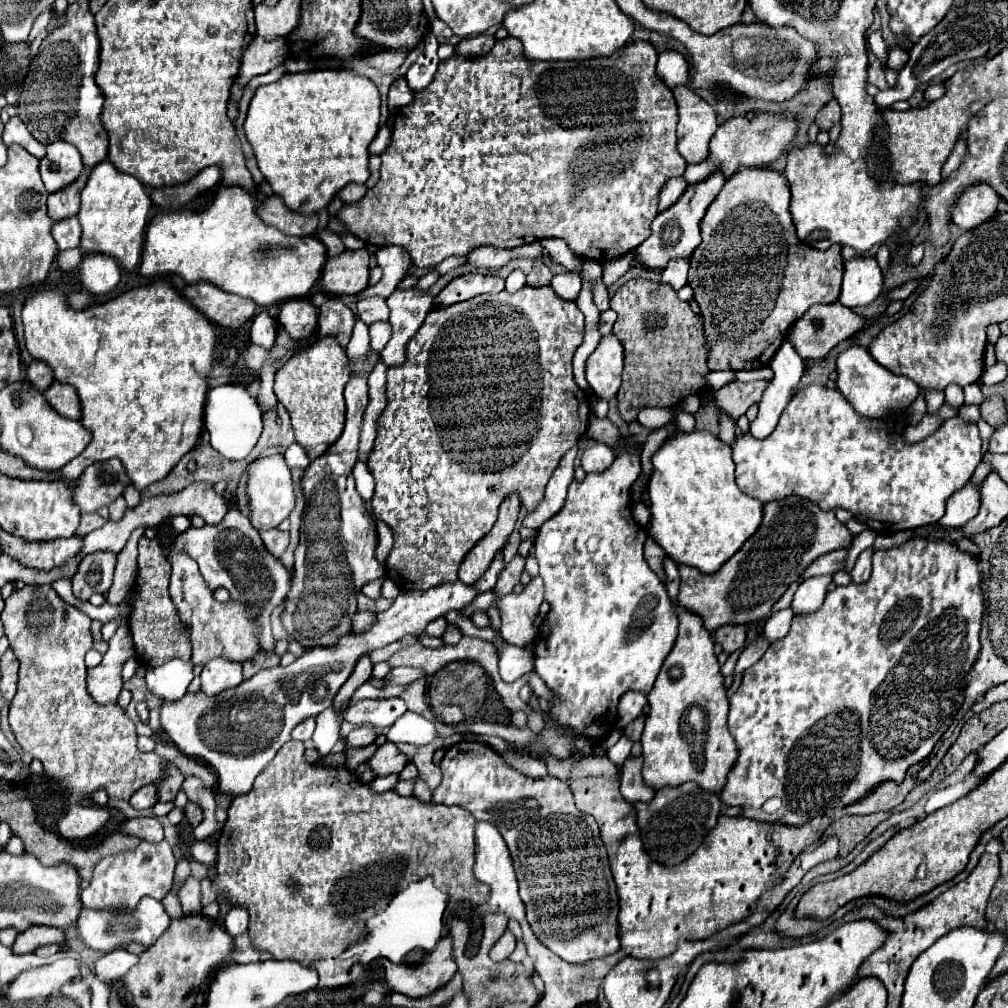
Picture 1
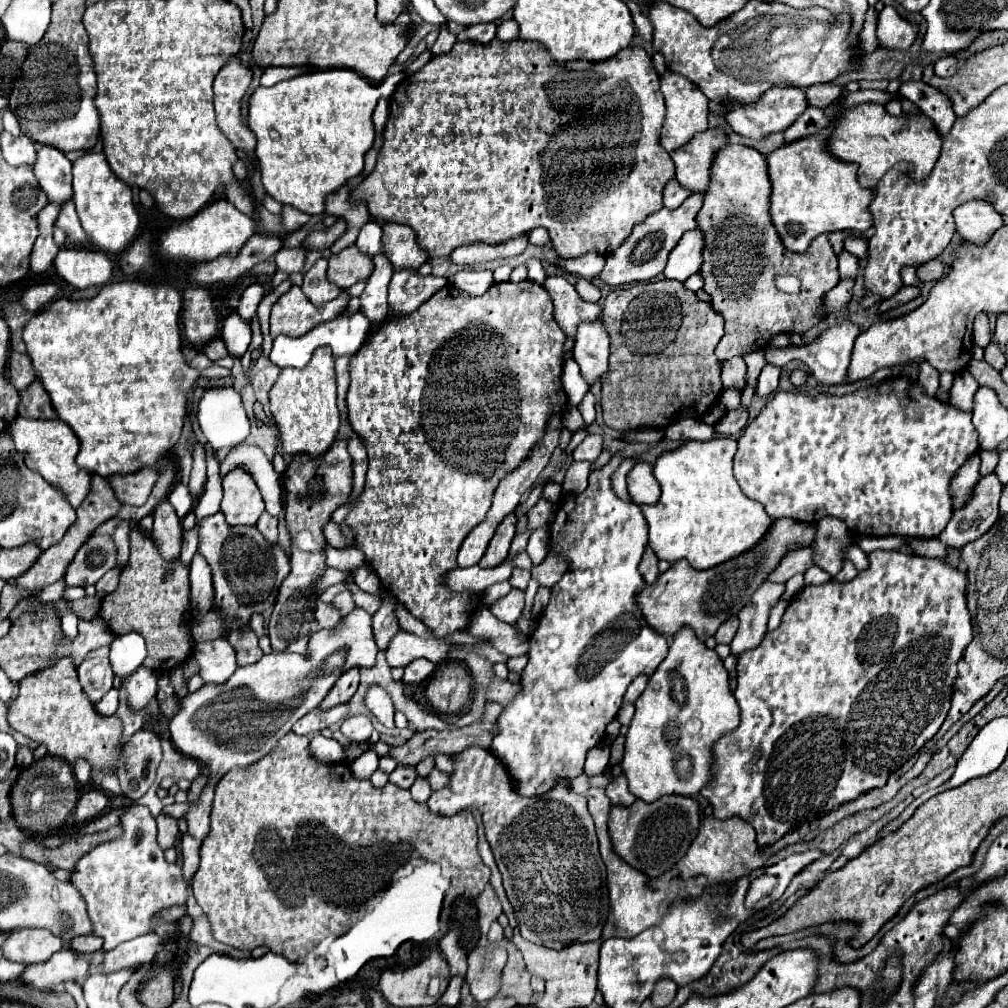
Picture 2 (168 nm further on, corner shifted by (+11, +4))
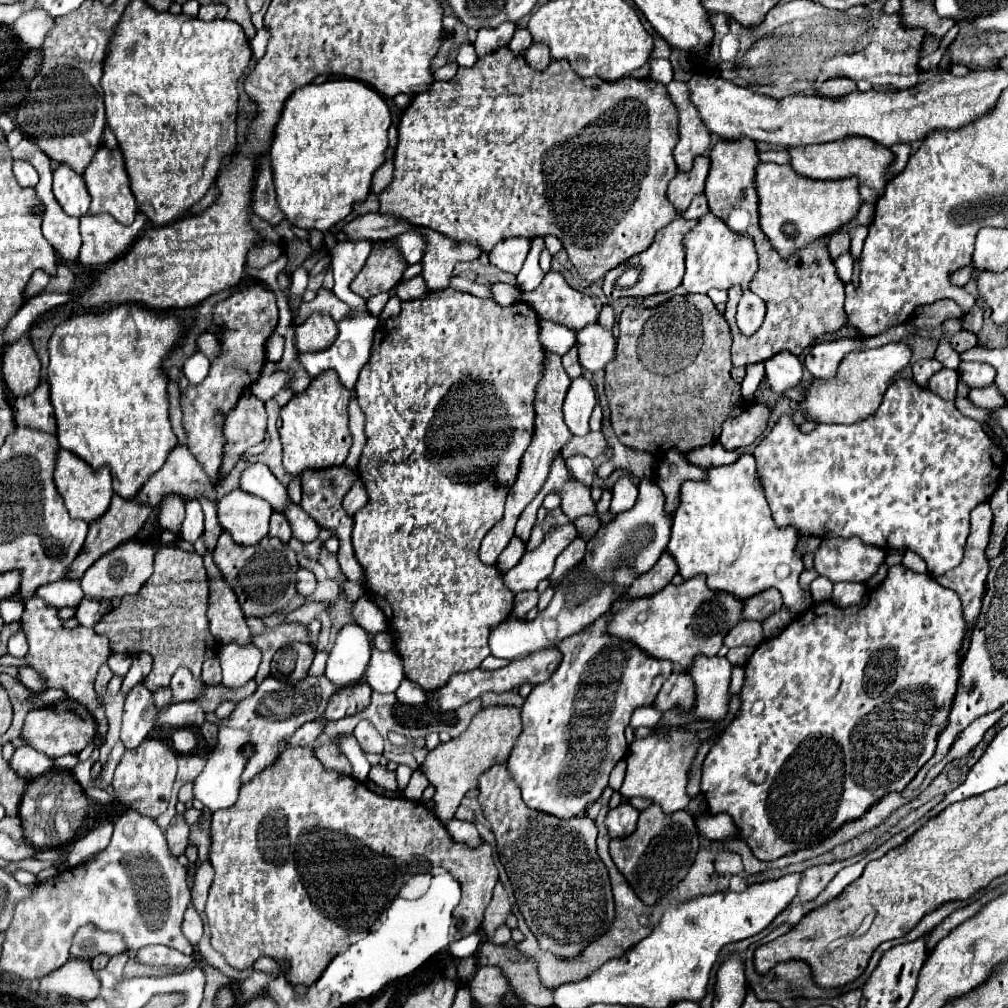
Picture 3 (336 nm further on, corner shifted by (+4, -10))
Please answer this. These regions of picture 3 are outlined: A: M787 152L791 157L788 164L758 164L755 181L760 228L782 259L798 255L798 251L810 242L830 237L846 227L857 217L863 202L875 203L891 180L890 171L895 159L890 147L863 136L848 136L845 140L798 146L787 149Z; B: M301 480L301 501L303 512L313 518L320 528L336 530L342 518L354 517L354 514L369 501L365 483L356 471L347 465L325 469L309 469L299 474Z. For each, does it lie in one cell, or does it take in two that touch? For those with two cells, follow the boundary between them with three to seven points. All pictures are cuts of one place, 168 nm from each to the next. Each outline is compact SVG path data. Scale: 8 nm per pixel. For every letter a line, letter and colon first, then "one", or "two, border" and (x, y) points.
A: two, border (788, 163), (799, 173), (816, 179), (844, 180), (854, 176), (863, 201)
B: two, border (355, 472), (353, 482), (341, 500), (341, 507), (347, 515)

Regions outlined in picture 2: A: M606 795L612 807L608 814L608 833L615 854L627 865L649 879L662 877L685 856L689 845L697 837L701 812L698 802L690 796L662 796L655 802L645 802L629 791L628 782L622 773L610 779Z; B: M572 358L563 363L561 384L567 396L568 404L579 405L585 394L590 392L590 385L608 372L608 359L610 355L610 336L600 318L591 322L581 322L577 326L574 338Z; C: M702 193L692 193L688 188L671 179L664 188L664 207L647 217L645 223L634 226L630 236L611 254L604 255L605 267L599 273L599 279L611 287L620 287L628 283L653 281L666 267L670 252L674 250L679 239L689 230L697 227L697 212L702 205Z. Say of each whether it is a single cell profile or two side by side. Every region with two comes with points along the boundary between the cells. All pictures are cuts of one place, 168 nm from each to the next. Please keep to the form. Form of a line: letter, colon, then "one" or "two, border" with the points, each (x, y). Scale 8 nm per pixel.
A: two, border (636, 799), (629, 805), (612, 807)
B: two, border (572, 358), (578, 366), (580, 374), (589, 385)
C: two, border (692, 193), (674, 209), (663, 207)

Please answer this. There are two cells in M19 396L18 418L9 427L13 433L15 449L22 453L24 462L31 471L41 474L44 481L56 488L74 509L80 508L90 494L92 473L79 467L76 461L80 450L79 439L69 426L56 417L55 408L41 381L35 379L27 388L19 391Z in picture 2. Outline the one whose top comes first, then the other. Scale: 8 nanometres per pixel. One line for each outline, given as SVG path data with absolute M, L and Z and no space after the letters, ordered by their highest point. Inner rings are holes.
M38 379L31 382L27 388L19 391L19 396L18 417L42 420L57 418L51 399Z
M18 417L11 422L9 429L13 433L15 449L22 453L26 466L41 474L44 481L56 488L74 509L80 508L90 494L92 473L79 467L76 461L80 442L71 428L58 418L42 420Z

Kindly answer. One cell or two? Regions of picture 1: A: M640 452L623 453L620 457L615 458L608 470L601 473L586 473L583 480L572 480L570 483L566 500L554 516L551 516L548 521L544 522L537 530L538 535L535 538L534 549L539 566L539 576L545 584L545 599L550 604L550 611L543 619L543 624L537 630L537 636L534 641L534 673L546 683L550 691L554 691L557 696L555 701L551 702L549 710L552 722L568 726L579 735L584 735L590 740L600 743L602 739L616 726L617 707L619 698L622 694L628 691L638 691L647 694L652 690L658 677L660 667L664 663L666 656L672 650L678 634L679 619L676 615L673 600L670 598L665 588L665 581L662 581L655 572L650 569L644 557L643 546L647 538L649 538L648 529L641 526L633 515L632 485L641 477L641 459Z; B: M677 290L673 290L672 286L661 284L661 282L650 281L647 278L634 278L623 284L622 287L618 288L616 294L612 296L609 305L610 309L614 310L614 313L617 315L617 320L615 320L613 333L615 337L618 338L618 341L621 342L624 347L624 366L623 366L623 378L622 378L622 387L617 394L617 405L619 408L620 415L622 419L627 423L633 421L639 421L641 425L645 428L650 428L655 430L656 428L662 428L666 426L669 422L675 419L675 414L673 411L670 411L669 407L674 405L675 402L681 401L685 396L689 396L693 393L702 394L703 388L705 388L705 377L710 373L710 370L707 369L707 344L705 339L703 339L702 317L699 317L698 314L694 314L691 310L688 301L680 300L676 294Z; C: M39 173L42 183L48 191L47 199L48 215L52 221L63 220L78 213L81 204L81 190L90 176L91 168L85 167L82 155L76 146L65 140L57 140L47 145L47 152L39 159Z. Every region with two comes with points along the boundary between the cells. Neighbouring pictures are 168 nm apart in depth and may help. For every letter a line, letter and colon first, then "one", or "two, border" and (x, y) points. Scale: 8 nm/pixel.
A: one
B: two, border (668, 408), (656, 405), (643, 407), (636, 415), (636, 419)
C: two, border (85, 167), (76, 179), (49, 193)

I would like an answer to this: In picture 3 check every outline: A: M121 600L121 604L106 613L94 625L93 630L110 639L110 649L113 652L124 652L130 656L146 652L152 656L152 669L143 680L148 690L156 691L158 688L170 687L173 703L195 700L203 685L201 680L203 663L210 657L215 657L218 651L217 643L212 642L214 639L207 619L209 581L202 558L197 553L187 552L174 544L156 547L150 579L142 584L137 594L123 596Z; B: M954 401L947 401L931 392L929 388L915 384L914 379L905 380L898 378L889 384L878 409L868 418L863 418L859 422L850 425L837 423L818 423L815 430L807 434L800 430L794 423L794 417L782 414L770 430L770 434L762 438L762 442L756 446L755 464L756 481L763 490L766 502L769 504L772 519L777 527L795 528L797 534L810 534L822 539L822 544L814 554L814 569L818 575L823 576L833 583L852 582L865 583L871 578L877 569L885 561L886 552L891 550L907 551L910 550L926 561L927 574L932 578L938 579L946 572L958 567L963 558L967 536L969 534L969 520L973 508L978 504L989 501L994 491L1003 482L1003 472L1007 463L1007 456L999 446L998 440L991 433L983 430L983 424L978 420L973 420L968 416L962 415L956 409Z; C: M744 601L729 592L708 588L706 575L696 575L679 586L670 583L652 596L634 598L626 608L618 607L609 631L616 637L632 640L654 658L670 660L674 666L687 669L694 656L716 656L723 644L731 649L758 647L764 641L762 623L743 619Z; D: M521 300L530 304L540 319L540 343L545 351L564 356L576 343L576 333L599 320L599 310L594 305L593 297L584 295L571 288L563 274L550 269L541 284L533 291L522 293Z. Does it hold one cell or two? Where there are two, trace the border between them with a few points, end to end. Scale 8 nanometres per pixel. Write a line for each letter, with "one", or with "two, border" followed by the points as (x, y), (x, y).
A: two, border (200, 679), (194, 677), (185, 667), (181, 666), (171, 676), (170, 686)
B: two, border (822, 539), (827, 537), (857, 536), (864, 543), (880, 547), (885, 552)
C: two, border (742, 619), (725, 635), (723, 643)
D: two, border (540, 319), (549, 319), (555, 323), (560, 323), (575, 333)

